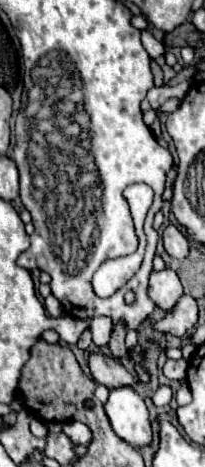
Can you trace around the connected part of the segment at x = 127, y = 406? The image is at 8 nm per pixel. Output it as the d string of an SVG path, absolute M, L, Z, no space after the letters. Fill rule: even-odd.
M133 387L111 389L105 403L105 413L115 433L135 449L151 443L149 411L145 407L145 401Z

